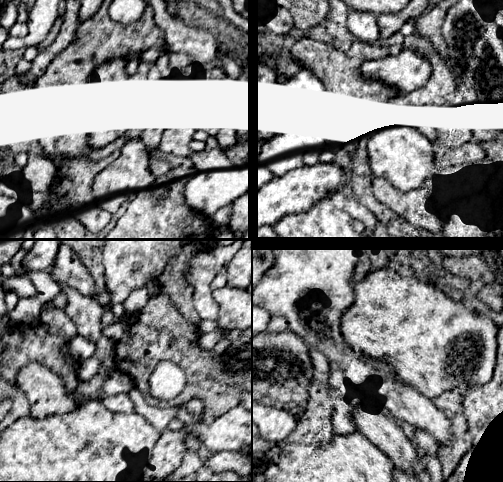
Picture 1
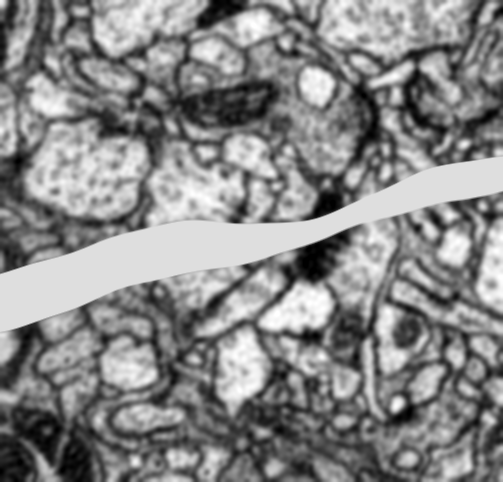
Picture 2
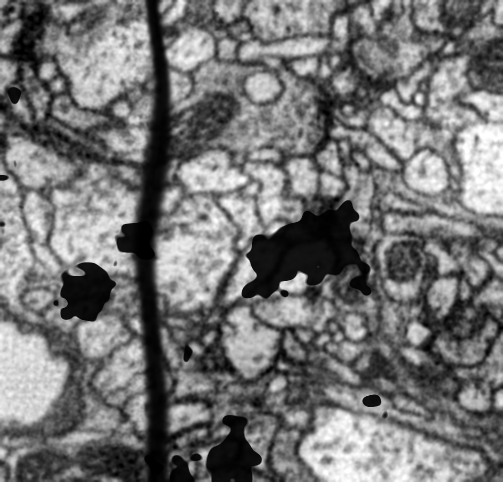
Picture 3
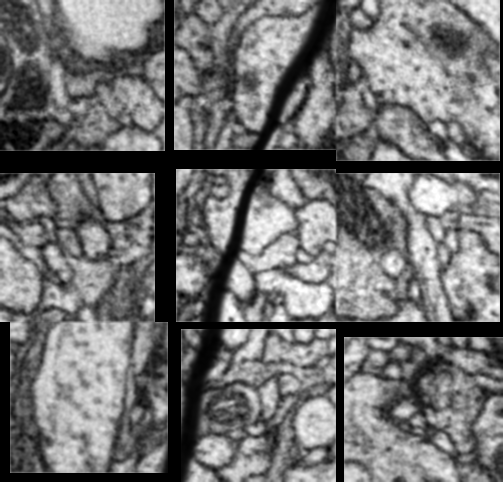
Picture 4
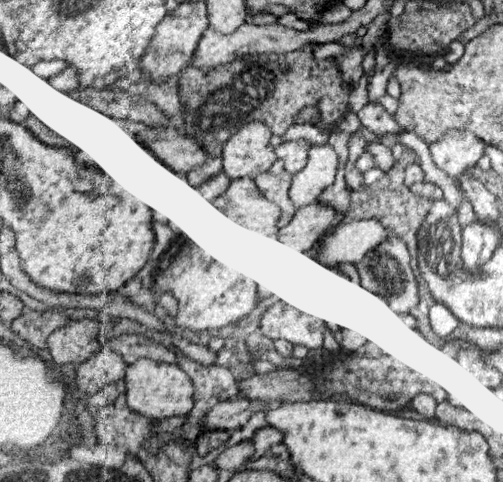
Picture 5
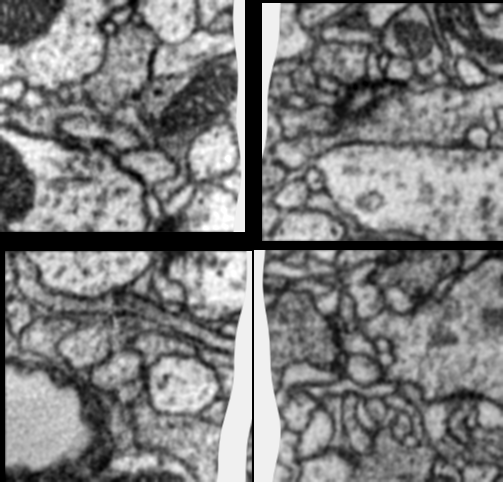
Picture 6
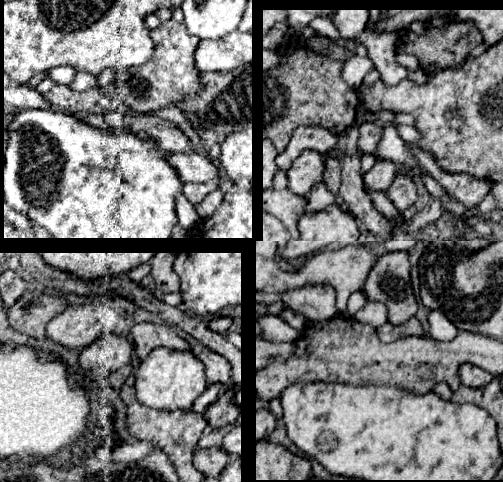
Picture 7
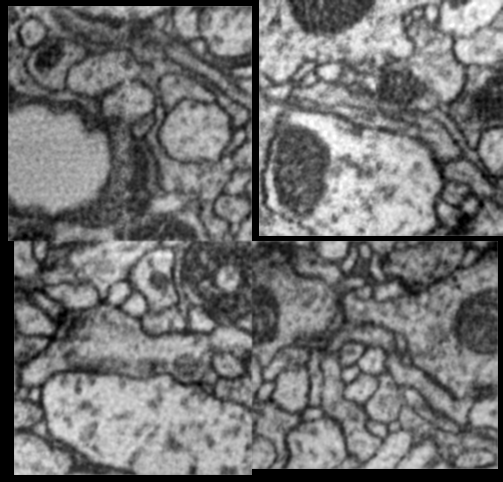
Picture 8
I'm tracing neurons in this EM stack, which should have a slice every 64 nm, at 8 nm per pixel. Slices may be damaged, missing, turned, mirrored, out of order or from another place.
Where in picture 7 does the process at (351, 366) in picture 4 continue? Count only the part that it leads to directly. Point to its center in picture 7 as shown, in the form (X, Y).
(370, 133)

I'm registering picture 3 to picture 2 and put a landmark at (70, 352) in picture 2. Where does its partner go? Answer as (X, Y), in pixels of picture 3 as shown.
(118, 374)

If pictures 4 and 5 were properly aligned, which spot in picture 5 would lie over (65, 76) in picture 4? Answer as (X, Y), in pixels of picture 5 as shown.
(71, 444)

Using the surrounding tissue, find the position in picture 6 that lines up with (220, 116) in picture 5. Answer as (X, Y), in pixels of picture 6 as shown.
(178, 128)

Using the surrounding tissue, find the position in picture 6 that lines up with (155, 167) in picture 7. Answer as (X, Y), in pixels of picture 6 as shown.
(126, 171)

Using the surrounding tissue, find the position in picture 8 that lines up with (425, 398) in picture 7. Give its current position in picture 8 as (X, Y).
(183, 394)

